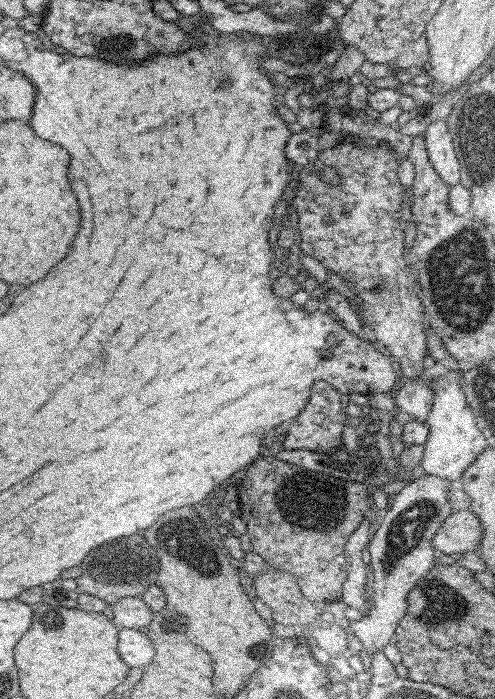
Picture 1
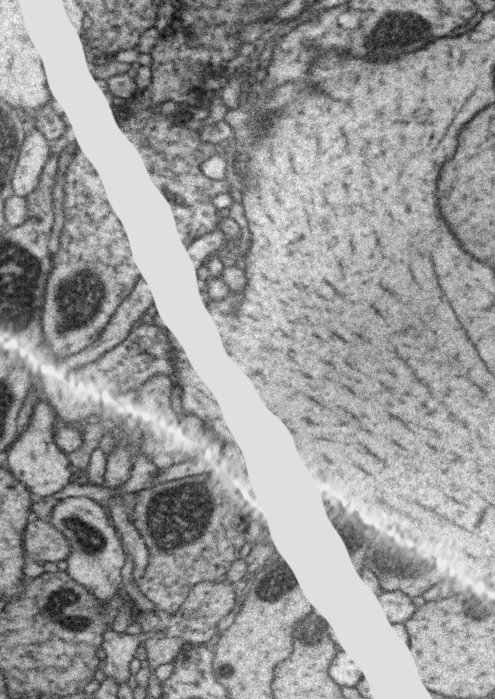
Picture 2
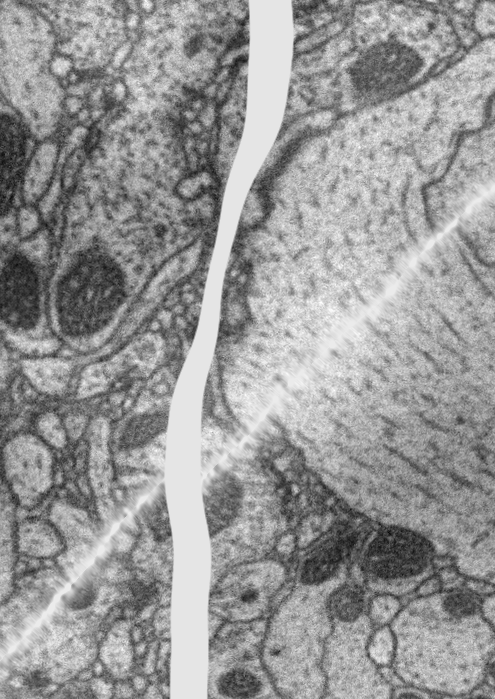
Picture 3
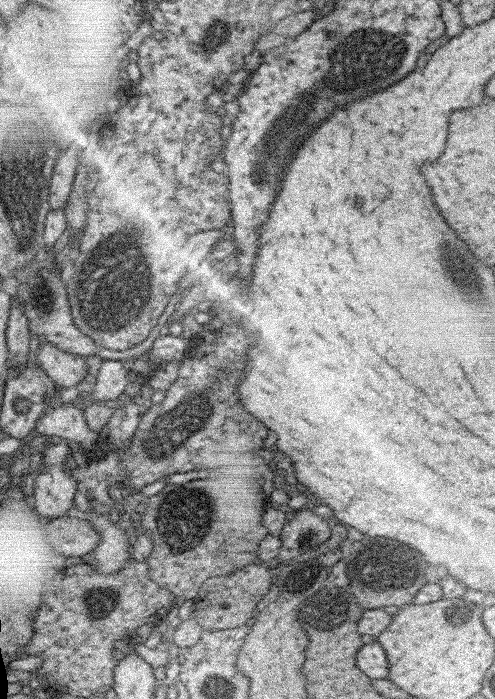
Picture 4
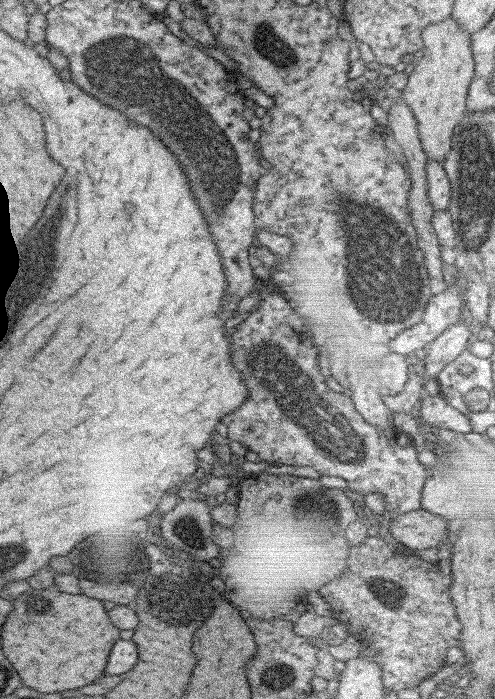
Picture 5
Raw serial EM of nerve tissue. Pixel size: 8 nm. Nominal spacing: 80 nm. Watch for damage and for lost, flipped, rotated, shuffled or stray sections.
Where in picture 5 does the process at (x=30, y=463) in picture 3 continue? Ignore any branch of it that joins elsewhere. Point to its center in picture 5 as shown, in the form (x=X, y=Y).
(x=443, y=496)

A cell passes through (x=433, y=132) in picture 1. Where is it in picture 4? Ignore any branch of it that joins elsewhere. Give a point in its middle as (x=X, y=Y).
(x=60, y=182)

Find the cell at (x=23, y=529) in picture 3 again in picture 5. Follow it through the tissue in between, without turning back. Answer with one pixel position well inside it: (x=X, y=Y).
(x=418, y=530)

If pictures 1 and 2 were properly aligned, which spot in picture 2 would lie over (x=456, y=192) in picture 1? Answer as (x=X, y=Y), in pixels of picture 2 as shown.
(x=13, y=197)

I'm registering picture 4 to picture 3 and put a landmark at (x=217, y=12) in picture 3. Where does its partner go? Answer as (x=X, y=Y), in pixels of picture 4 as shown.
(x=236, y=0)

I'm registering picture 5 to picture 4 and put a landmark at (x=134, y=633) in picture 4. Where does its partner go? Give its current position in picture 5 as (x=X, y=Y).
(x=365, y=627)

